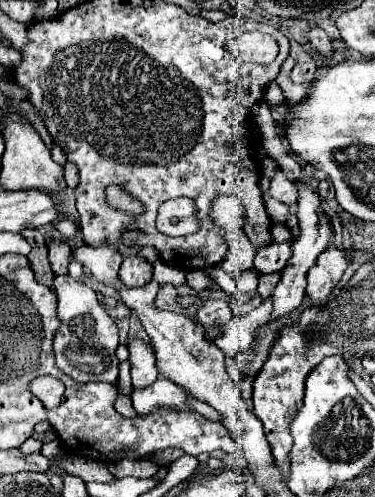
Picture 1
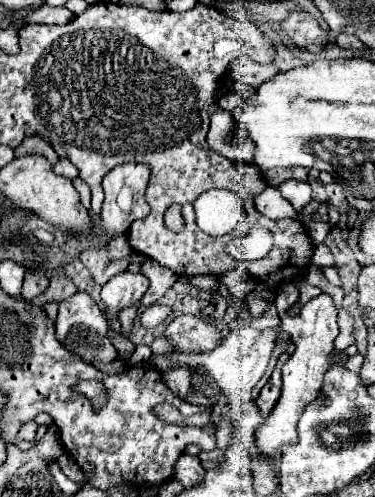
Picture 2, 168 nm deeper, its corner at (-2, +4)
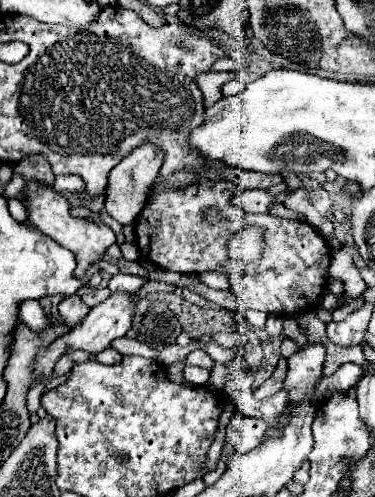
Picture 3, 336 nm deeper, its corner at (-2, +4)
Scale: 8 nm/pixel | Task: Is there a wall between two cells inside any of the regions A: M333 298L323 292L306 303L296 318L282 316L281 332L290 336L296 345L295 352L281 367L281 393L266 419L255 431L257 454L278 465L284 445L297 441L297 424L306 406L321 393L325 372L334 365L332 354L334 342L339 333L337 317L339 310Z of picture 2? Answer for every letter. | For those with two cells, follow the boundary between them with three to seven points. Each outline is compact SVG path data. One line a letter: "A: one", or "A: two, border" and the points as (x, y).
A: one

